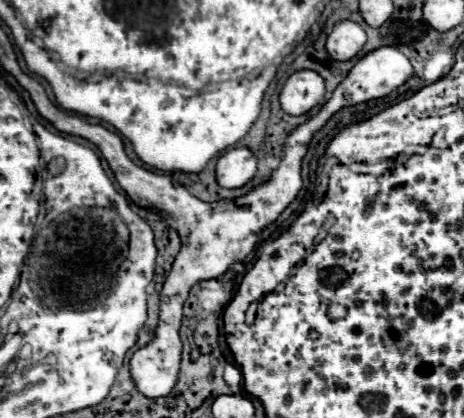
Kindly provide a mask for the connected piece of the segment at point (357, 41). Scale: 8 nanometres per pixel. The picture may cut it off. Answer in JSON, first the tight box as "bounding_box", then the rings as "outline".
{"bounding_box":[326,19,366,61],"outline":[[[344,19],[344,21],[338,21],[328,33],[326,51],[336,61],[348,61],[354,55],[358,55],[364,43],[366,43],[364,29],[358,23]]]}

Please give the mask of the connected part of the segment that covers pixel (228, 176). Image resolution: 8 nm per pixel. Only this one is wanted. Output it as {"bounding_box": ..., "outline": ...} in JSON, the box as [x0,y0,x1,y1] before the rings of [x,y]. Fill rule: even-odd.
{"bounding_box":[216,147,256,189],"outline":[[[238,147],[220,155],[216,163],[216,181],[220,187],[236,189],[246,185],[256,173],[256,157],[250,149]]]}

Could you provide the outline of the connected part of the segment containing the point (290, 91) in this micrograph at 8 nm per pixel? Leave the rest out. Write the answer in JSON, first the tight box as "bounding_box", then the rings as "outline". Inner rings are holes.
{"bounding_box":[280,69,324,115],"outline":[[[302,69],[292,73],[280,95],[280,107],[282,111],[290,113],[290,115],[304,115],[308,113],[324,95],[324,79],[310,69]]]}

